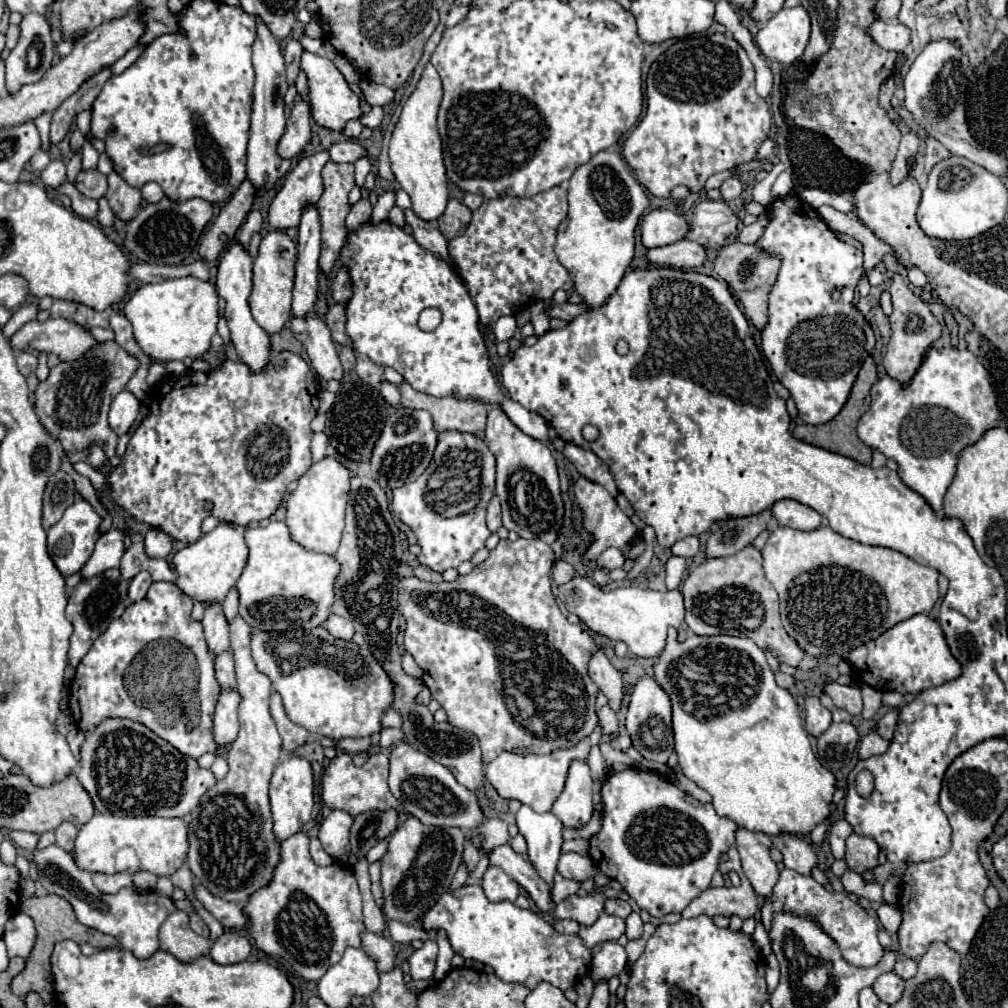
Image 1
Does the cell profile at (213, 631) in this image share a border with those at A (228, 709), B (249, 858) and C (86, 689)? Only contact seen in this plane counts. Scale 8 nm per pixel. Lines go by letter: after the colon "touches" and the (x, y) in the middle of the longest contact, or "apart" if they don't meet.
A: apart
B: touches (228, 636)
C: touches (205, 639)

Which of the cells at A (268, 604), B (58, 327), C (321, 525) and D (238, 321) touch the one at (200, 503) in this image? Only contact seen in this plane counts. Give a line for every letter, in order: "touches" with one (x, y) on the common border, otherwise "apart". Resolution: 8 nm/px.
A: touches (257, 523)
B: apart
C: touches (303, 474)
D: touches (256, 372)

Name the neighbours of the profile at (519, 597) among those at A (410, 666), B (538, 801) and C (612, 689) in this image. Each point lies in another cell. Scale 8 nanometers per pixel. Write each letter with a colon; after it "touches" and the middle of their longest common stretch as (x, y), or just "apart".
A: touches (416, 663)
B: touches (535, 753)
C: touches (588, 669)

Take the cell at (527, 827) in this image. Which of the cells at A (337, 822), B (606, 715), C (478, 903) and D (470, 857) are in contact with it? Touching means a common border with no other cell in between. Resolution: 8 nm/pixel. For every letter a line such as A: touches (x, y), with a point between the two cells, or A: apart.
A: apart
B: apart
C: apart
D: apart

